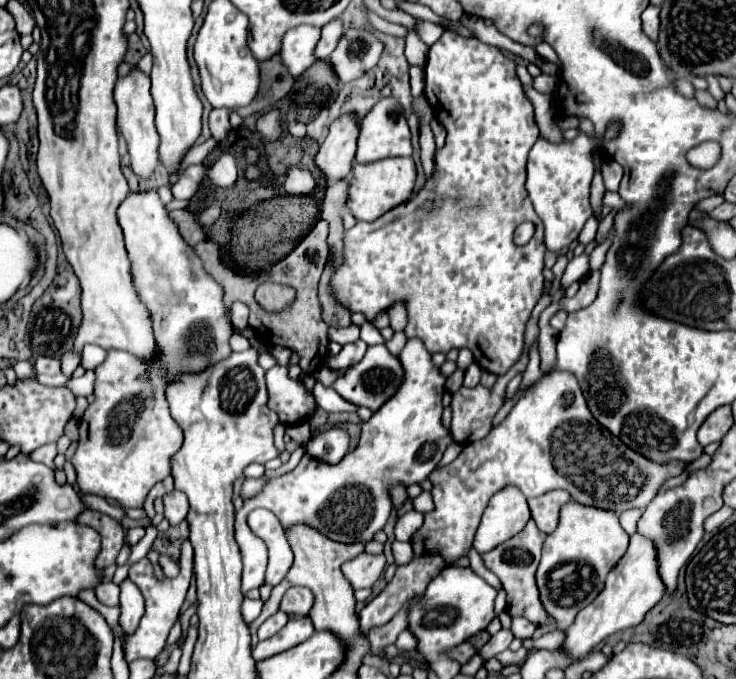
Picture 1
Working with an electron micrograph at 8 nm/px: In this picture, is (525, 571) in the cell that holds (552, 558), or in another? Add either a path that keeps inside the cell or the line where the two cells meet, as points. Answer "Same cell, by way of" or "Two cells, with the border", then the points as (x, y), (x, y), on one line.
Two cells, with the border (547, 535), (542, 546), (542, 557), (535, 573), (535, 579), (540, 600), (545, 611), (547, 611), (547, 615), (552, 619), (552, 626)

